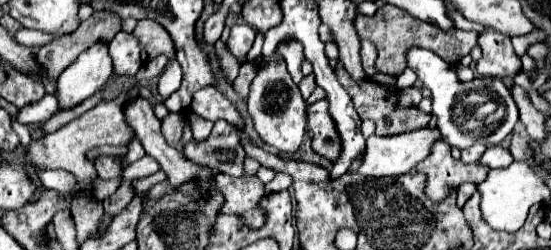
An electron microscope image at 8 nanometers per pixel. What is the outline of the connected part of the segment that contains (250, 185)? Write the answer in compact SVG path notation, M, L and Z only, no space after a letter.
M216 175L218 189L224 195L224 205L220 213L238 213L244 217L248 227L262 227L264 215L256 209L258 201L266 195L264 183L256 175L244 175L240 179L232 179L228 175Z

